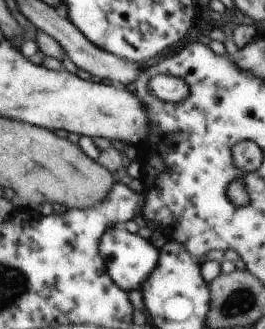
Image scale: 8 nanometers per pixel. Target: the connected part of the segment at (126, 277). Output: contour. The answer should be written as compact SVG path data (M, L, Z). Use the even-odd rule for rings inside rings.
M118 223L105 230L105 234L99 241L99 253L108 267L109 277L126 293L128 291L140 291L143 283L158 266L160 250L154 247L149 240L143 239L137 234L131 234L124 229L123 223Z

